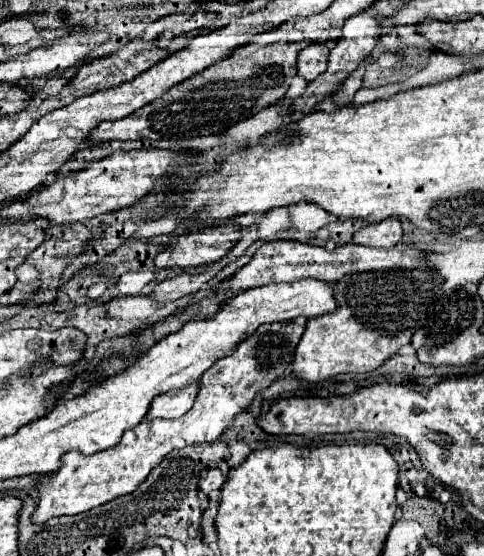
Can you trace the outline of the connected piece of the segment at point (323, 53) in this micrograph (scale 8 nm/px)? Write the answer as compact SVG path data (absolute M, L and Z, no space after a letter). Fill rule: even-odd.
M322 43L302 49L298 55L298 75L304 77L306 81L314 81L318 75L326 71L328 55L330 55L330 49Z

